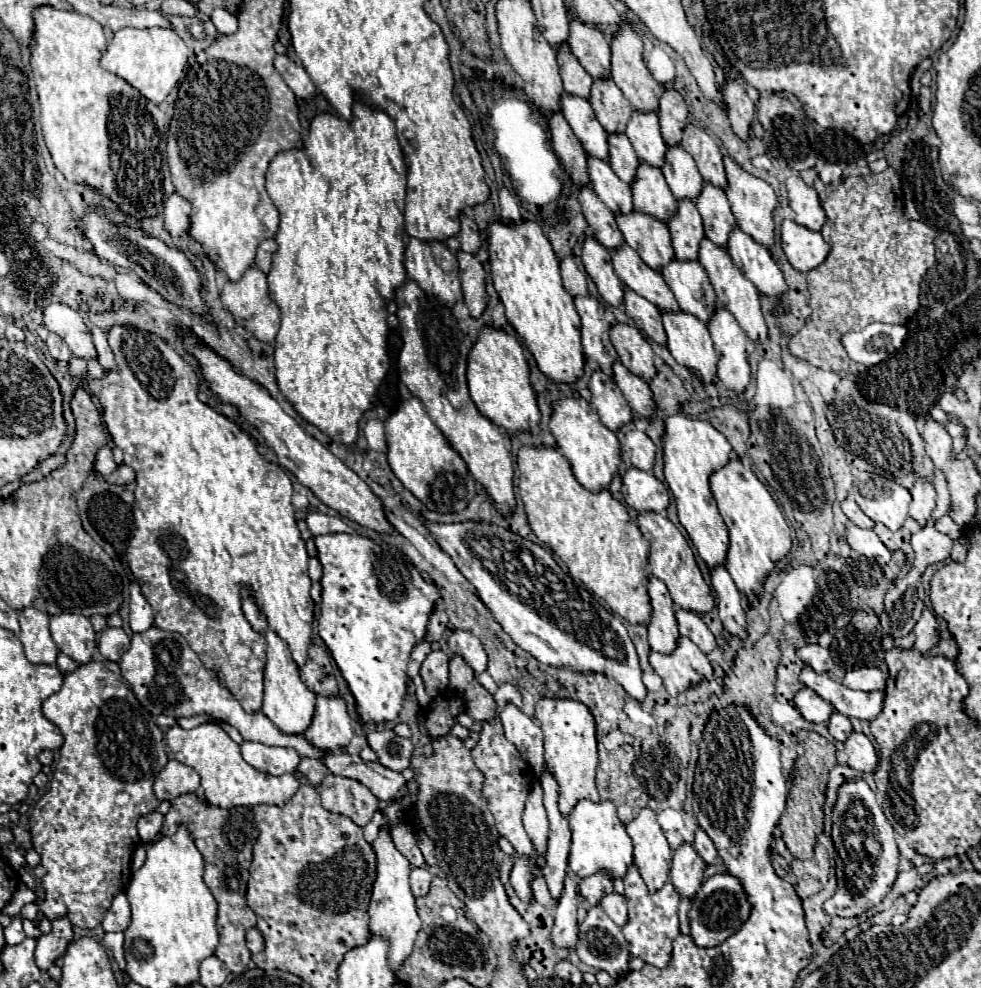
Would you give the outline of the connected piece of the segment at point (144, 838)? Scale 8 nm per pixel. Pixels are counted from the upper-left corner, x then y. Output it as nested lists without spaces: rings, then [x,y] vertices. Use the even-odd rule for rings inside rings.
[[[151,812],[151,814],[143,816],[143,818],[139,820],[139,824],[137,824],[137,828],[139,828],[139,836],[141,836],[141,842],[147,844],[149,840],[153,840],[155,834],[159,832],[161,824],[163,824],[163,814],[159,814],[159,812]]]

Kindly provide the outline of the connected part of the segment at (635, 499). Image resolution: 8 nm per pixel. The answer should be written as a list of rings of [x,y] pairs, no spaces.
[[[637,468],[627,470],[623,476],[621,494],[625,502],[637,512],[663,512],[669,506],[669,492],[651,472]]]

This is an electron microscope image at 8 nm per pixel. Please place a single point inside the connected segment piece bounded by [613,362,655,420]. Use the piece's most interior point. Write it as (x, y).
(636, 391)

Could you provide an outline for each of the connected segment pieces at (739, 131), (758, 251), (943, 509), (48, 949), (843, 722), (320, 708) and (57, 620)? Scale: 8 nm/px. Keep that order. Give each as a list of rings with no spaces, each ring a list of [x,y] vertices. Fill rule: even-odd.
[[[727,82],[723,88],[723,100],[727,104],[727,116],[731,122],[733,132],[741,138],[741,140],[749,140],[749,124],[755,116],[755,106],[749,100],[749,96],[745,94],[745,90],[735,82]]]
[[[735,228],[729,238],[727,248],[733,264],[743,272],[747,280],[753,282],[753,286],[769,296],[777,298],[787,292],[787,284],[783,280],[783,272],[773,262],[767,248],[757,244],[751,236],[747,236],[741,228]]]
[[[935,472],[935,490],[937,490],[937,506],[935,506],[935,510],[933,510],[933,514],[931,514],[931,524],[937,520],[937,518],[941,518],[943,514],[947,514],[949,512],[949,490],[947,490],[947,484],[945,484],[945,476],[943,476],[943,472]]]
[[[67,916],[53,920],[53,930],[51,934],[43,934],[37,938],[37,948],[35,948],[35,964],[39,970],[49,970],[53,962],[65,954],[69,942],[73,938],[73,924],[69,922]]]
[[[835,712],[831,716],[831,720],[829,720],[829,732],[831,732],[831,736],[835,740],[845,742],[847,740],[847,734],[851,734],[851,730],[853,730],[853,726],[851,726],[851,722],[849,722],[847,716],[843,716],[839,712]]]
[[[317,696],[313,724],[303,736],[307,738],[307,742],[311,742],[311,746],[327,752],[333,748],[347,746],[349,740],[353,738],[353,730],[343,698]]]
[[[59,614],[51,616],[51,636],[59,652],[73,658],[77,664],[87,664],[95,652],[95,630],[85,616]]]

